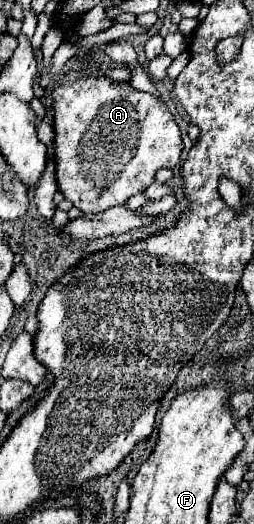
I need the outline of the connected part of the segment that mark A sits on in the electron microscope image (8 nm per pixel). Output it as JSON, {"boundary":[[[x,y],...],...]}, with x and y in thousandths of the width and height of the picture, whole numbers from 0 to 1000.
{"boundary":[[[382,116],[311,120],[287,135],[335,143],[209,170],[224,349],[295,395],[327,406],[374,406],[555,368],[602,349],[618,323],[689,323],[720,273],[681,219],[626,185],[555,177],[516,158],[374,147]]]}

